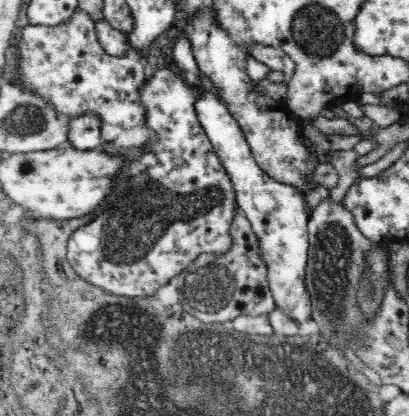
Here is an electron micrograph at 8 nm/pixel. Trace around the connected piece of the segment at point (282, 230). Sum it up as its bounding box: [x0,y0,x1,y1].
[174,35,314,325]

